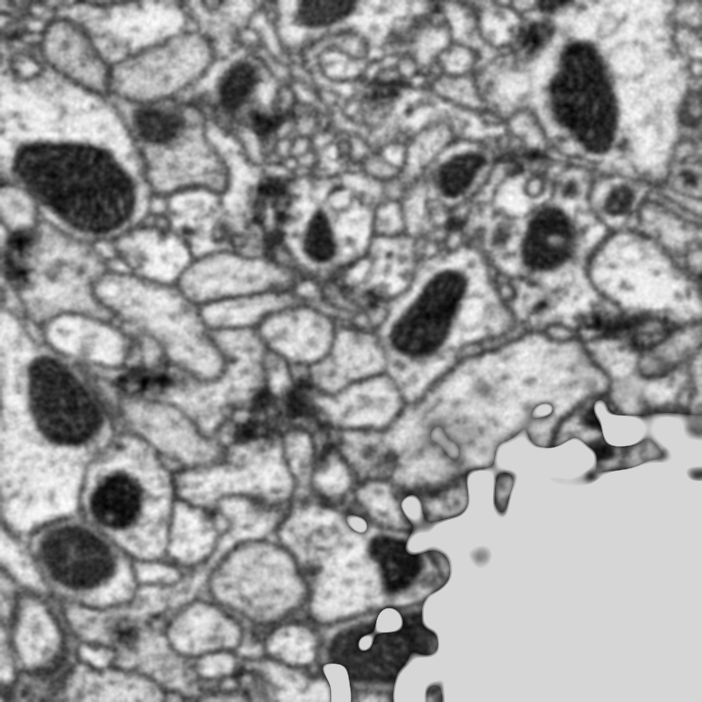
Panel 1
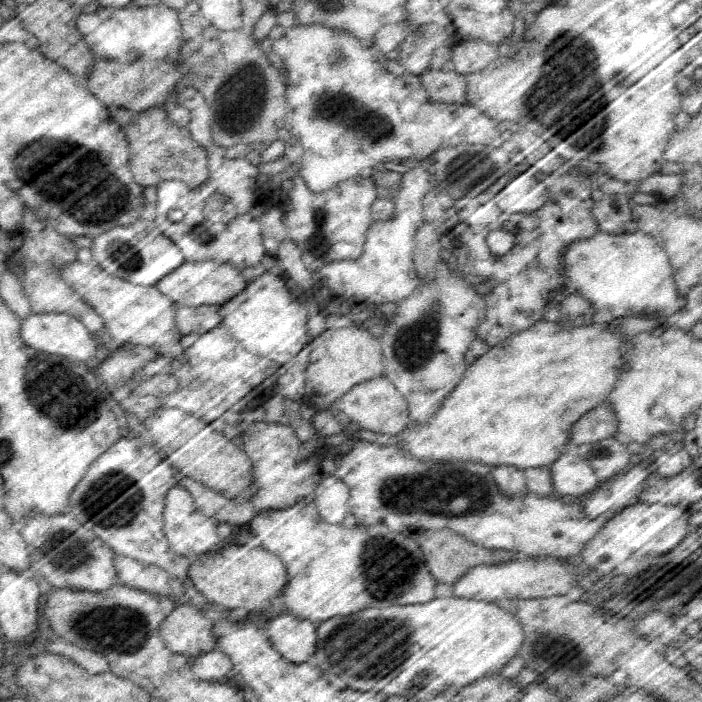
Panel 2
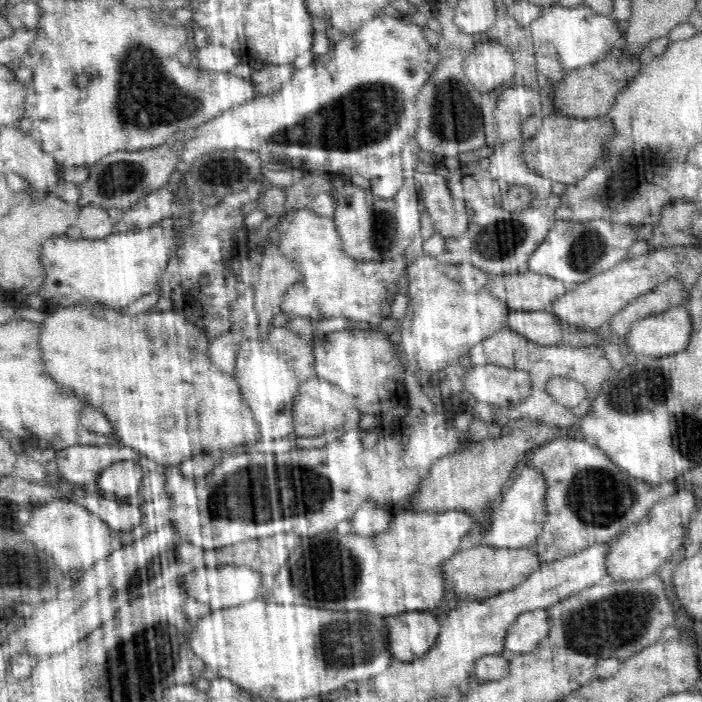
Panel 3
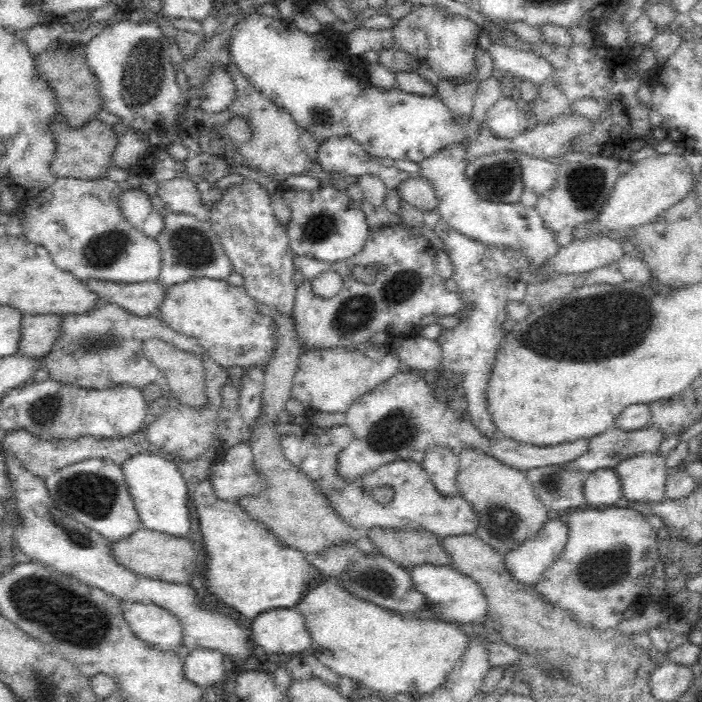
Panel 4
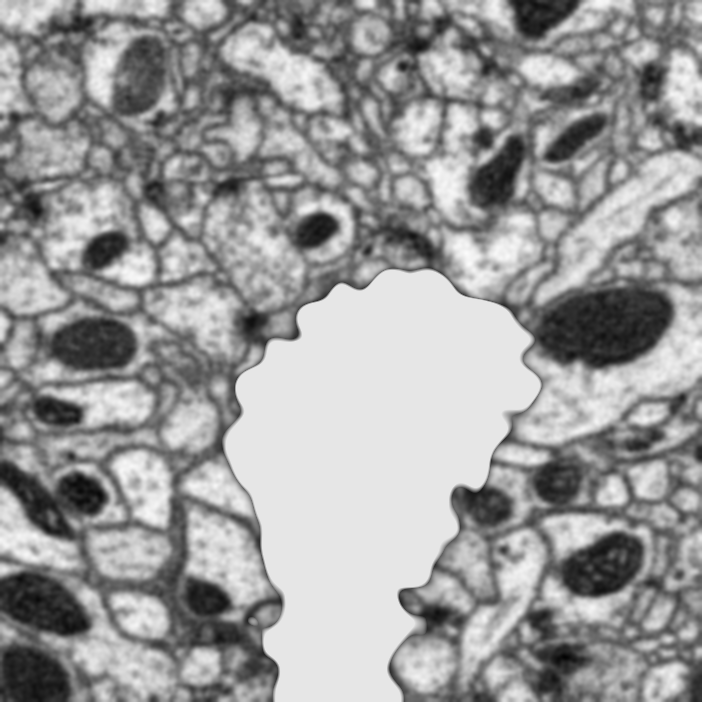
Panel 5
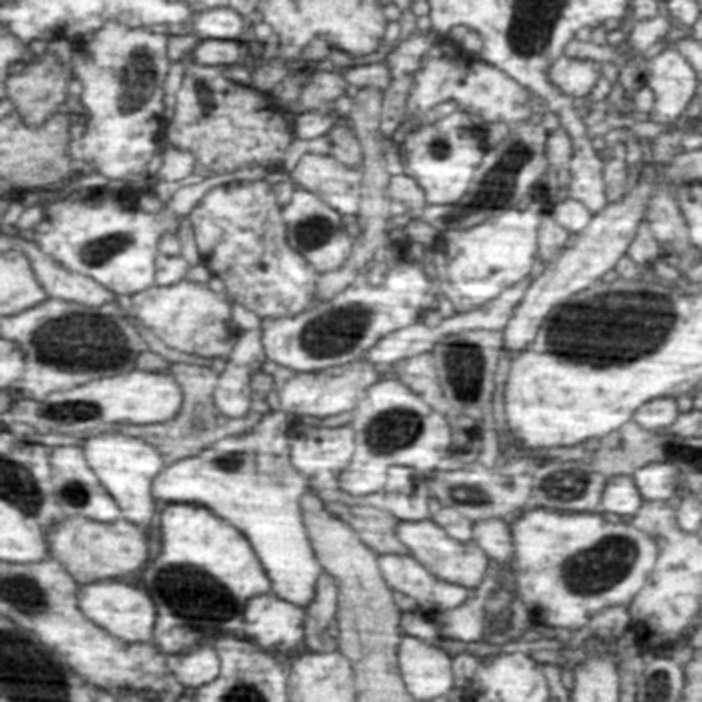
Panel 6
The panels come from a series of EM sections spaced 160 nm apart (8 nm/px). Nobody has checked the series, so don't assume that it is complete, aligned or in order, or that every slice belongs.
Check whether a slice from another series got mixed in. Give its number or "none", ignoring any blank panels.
none

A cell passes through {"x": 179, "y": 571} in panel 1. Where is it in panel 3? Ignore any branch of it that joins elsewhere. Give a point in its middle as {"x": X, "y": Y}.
{"x": 427, "y": 693}

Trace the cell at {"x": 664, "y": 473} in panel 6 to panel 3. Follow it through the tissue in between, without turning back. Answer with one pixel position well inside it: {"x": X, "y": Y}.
{"x": 80, "y": 465}

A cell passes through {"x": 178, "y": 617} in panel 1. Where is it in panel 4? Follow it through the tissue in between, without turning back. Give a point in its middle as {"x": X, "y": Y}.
{"x": 159, "y": 629}

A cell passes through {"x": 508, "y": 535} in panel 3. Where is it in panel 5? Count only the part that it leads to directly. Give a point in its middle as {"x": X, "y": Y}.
{"x": 148, "y": 484}

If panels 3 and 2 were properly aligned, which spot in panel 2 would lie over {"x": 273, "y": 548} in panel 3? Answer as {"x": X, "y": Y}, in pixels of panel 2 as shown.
{"x": 428, "y": 548}

